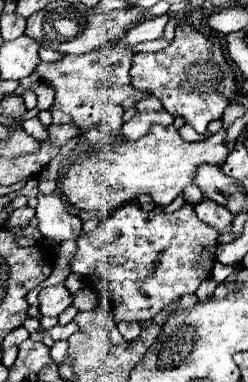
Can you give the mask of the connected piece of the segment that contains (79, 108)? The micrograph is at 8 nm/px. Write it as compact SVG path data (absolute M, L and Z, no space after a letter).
M111 45L111 47L103 47L83 55L63 55L55 63L41 61L35 73L45 85L55 89L53 107L71 115L73 123L79 129L89 129L101 121L103 105L111 103L111 105L121 105L123 109L129 109L137 101L149 97L149 93L137 91L131 87L131 77L129 77L131 57L133 57L131 47Z

